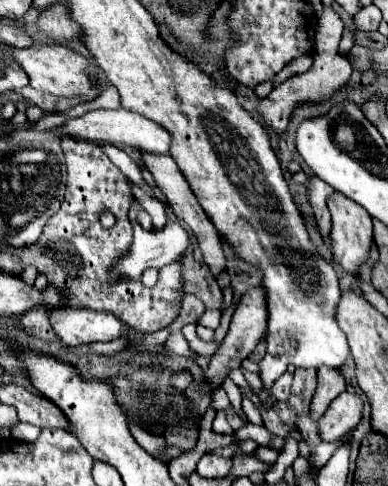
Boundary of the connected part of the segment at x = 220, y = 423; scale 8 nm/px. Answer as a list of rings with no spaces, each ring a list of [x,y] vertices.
[[[224,410],[217,411],[216,418],[213,421],[212,429],[216,433],[232,435],[233,431],[231,430],[230,425],[226,419],[226,413]]]

